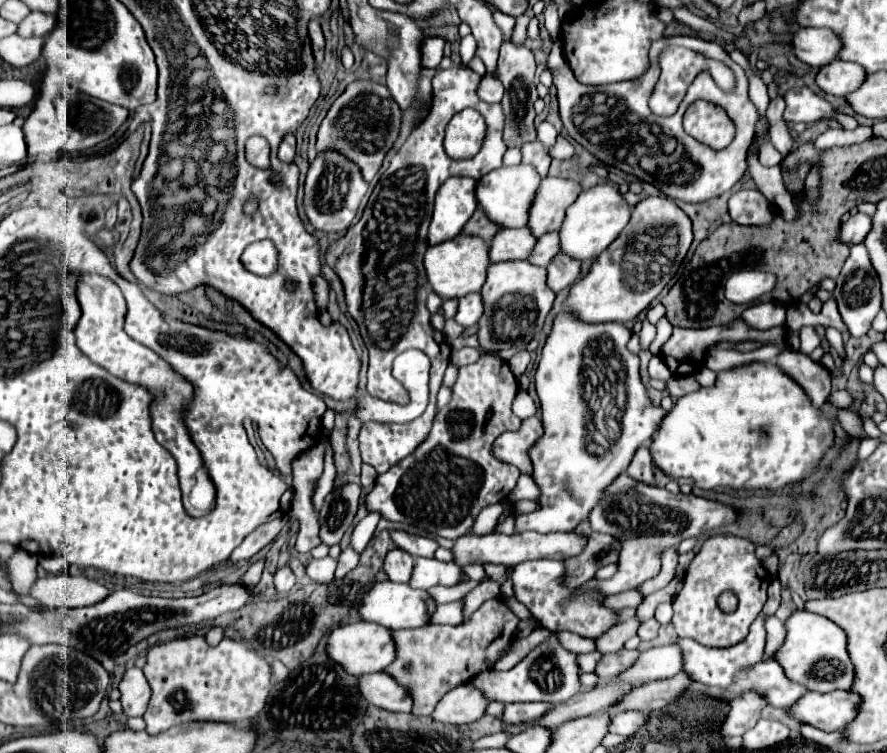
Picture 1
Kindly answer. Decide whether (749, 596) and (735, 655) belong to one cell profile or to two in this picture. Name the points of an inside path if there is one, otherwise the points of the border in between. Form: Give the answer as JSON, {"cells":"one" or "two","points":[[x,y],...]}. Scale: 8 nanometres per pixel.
{"cells":"two","points":[[679,637],[691,638],[698,642],[698,644],[710,648],[727,648],[745,640],[751,627],[754,625]]}

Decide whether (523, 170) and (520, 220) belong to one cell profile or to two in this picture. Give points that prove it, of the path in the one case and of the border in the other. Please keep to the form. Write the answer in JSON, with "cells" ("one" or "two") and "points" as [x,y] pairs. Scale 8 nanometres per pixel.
{"cells":"one","points":[[516,195]]}

